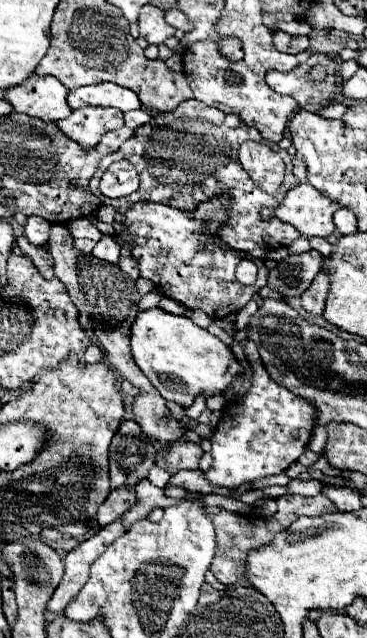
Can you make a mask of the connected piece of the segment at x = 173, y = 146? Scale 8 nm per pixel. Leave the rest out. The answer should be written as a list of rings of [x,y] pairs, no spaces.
[[[195,99],[181,103],[171,113],[157,113],[149,123],[141,125],[135,135],[127,139],[119,149],[119,159],[131,161],[139,171],[141,185],[133,195],[115,199],[111,207],[123,215],[123,211],[127,213],[131,205],[143,199],[183,211],[195,211],[199,203],[225,195],[233,201],[229,207],[229,221],[219,229],[219,237],[225,243],[241,251],[269,251],[287,247],[299,237],[299,233],[279,219],[261,219],[259,215],[263,207],[275,209],[279,205],[279,193],[271,195],[255,187],[237,159],[237,151],[247,139],[261,139],[261,135],[253,127],[247,127],[235,119],[235,115],[223,115],[221,111],[215,111],[213,107],[207,107]]]

